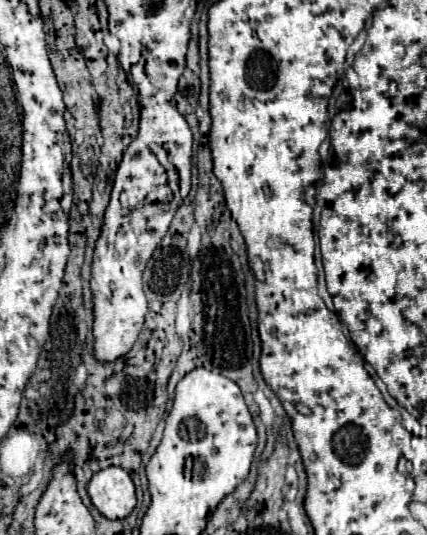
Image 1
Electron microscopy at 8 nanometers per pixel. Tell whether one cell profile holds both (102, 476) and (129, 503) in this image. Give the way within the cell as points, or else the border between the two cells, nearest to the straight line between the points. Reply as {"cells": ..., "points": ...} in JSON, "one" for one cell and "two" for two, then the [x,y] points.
{"cells":"one","points":[[113,490]]}

